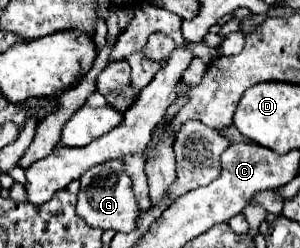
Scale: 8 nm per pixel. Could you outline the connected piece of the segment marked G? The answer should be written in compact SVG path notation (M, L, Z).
M112 158L98 166L92 166L80 176L80 184L82 184L82 190L78 194L78 206L76 206L76 214L80 218L84 218L90 226L102 228L102 230L108 230L108 228L114 228L116 232L134 230L134 222L140 210L134 202L132 180L124 172L124 158Z

